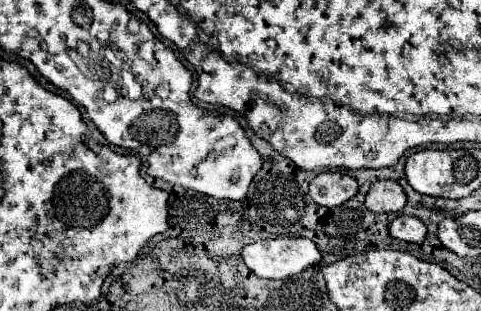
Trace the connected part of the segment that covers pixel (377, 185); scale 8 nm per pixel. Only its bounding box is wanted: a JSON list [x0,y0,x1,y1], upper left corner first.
[366,181,406,213]

